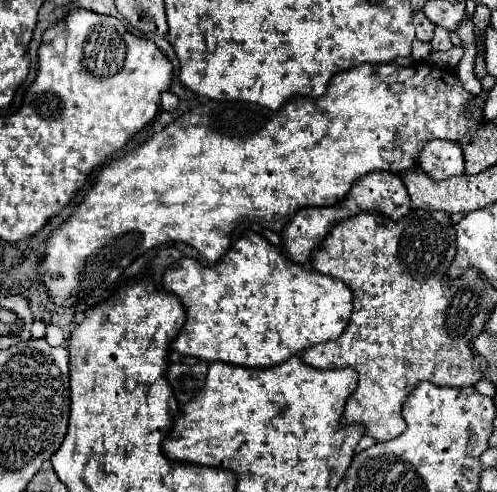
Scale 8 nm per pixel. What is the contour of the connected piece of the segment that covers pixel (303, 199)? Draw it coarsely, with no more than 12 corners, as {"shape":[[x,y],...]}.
{"shape":[[364,63],[206,101],[110,161],[38,269],[94,307],[136,257],[280,233],[480,125],[454,71]]}

